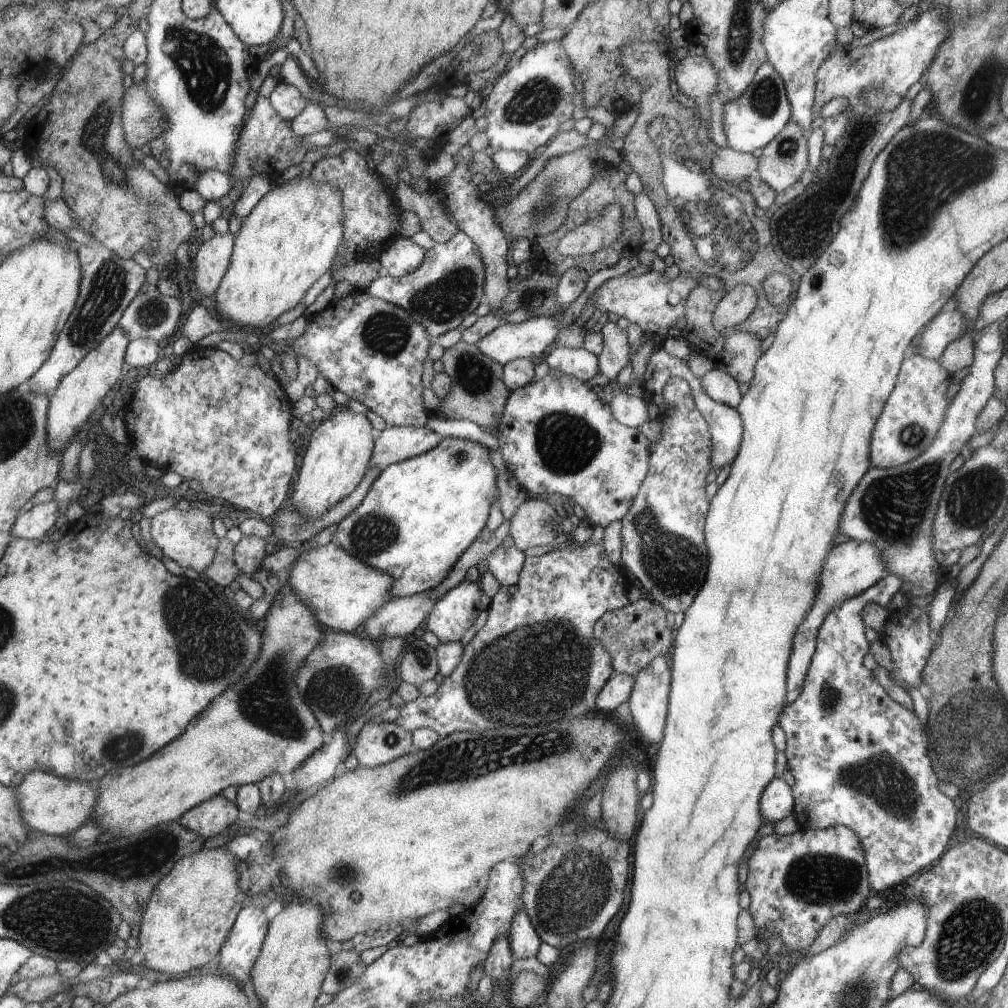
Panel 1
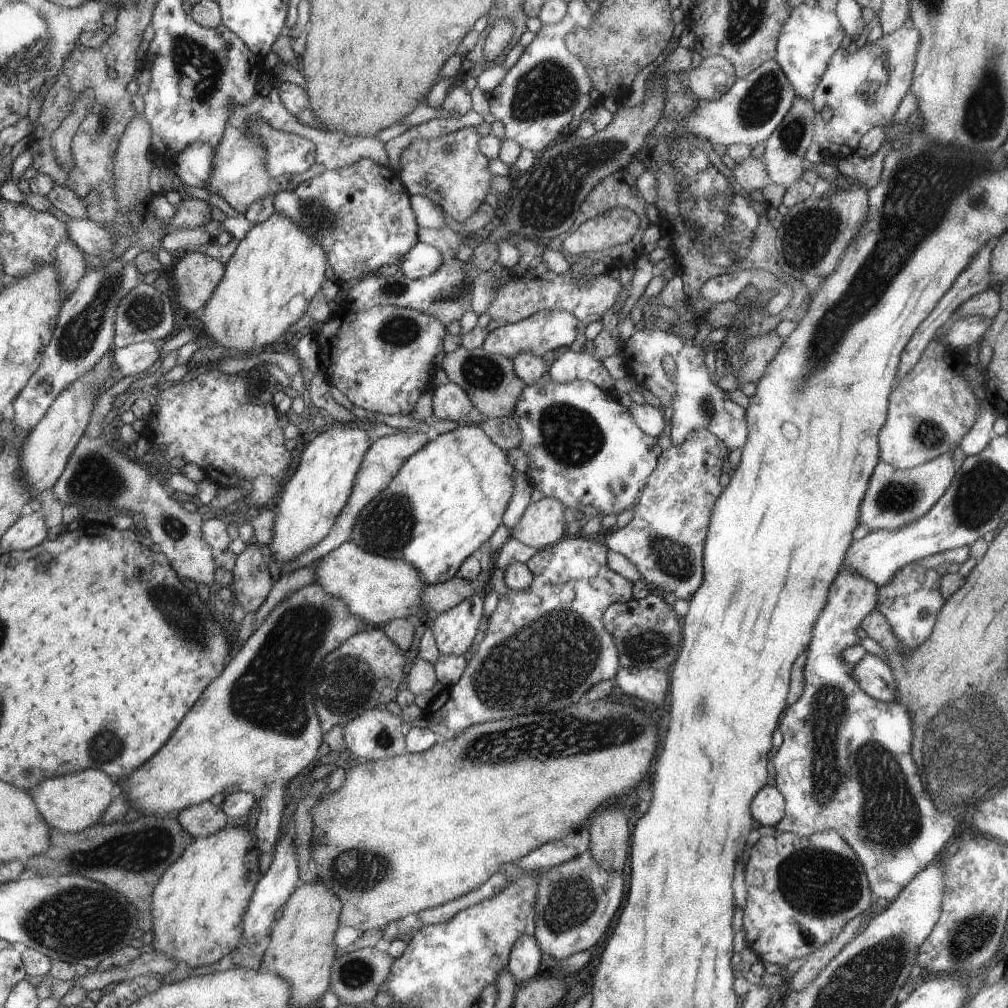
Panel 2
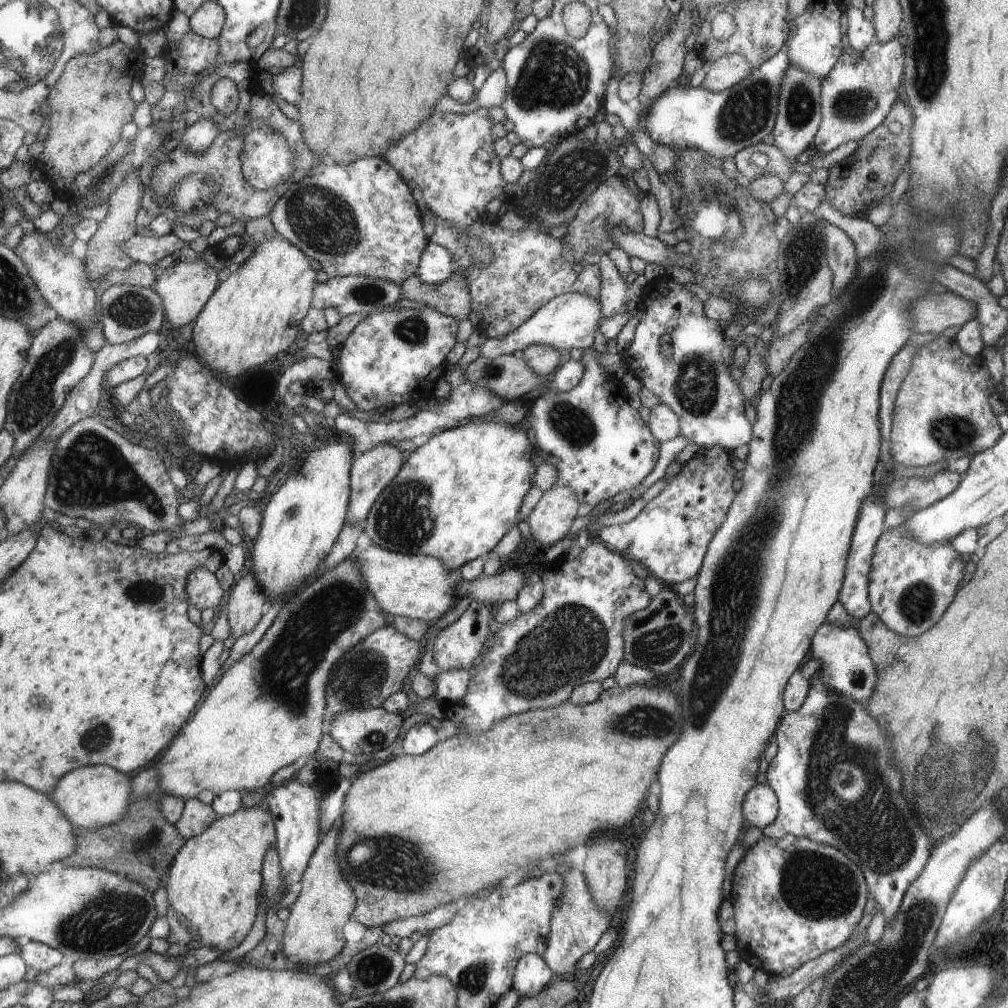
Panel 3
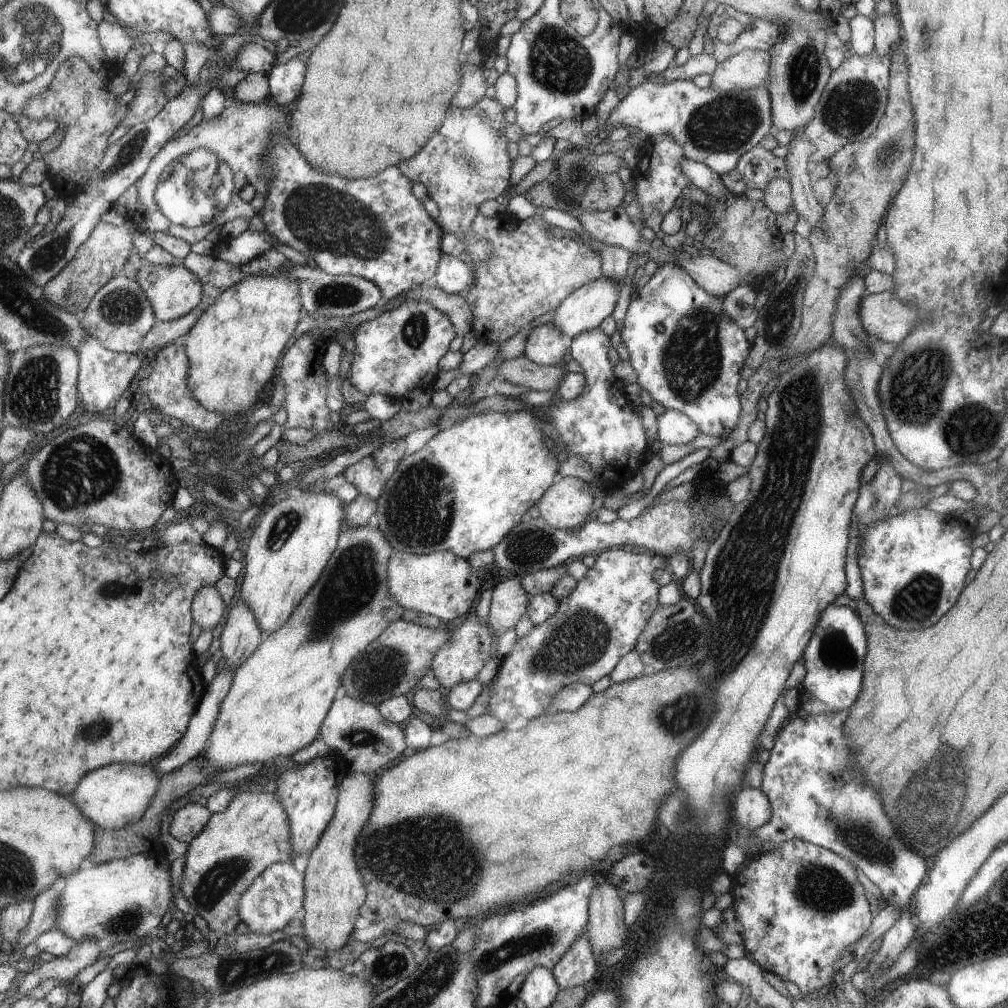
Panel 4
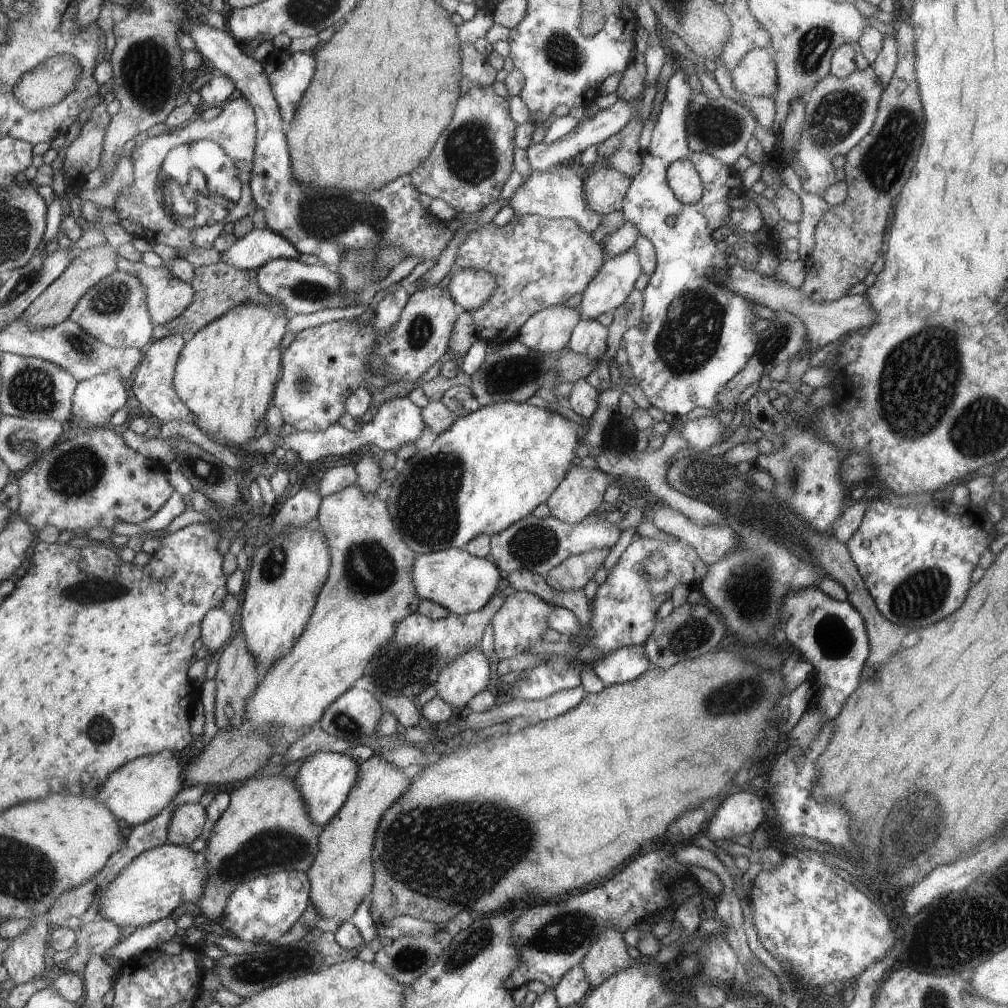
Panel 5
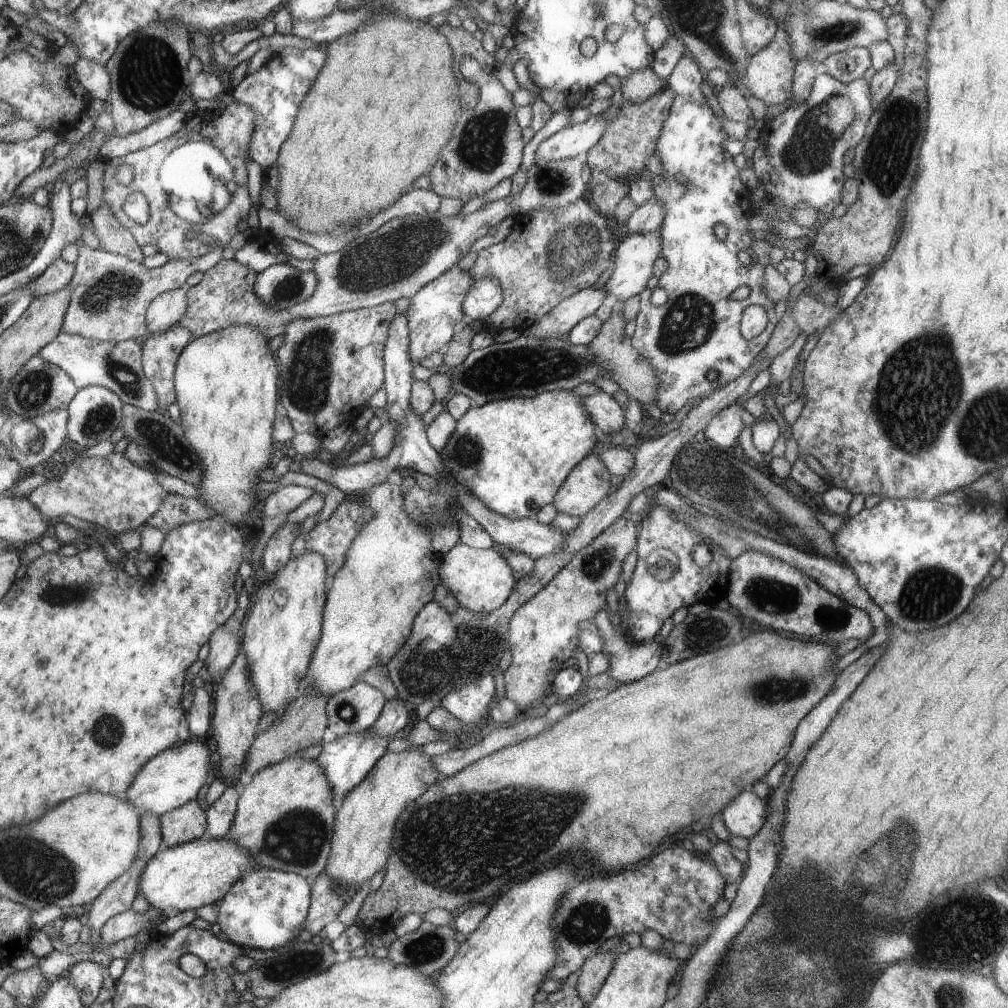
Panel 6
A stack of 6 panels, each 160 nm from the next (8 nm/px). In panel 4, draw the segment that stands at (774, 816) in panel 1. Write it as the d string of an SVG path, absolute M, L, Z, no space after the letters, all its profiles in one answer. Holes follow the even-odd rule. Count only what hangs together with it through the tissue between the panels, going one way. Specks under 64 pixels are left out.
M746 785L737 795L736 813L732 813L732 822L738 829L744 827L753 831L762 826L771 817L771 804L768 797L759 788Z

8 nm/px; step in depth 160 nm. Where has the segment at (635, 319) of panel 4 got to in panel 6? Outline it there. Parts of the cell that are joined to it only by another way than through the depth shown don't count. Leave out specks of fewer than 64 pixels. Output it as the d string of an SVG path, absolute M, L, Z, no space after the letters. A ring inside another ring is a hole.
M690 54L683 55L675 65L672 73L669 74L669 77L667 78L667 86L675 91L676 96L674 105L671 106L671 113L668 115L667 120L664 121L662 136L658 140L658 150L656 150L656 153L658 153L662 159L663 174L660 177L653 174L651 176L652 182L648 182L648 180L644 180L644 178L641 177L636 177L635 179L630 180L628 184L628 197L632 199L634 204L637 204L637 207L639 207L641 204L644 204L644 202L648 202L648 199L657 198L660 202L662 202L666 211L665 219L663 220L659 231L662 241L661 256L668 261L668 269L666 273L659 278L657 286L666 290L667 300L665 304L655 306L650 301L650 296L652 296L653 290L646 288L641 292L641 309L636 317L637 327L633 336L631 336L631 343L636 347L636 350L639 350L639 353L646 360L649 360L652 363L652 366L657 370L657 373L659 374L659 389L657 390L656 405L663 412L669 412L670 414L676 414L680 408L682 408L682 406L688 405L686 404L688 400L692 400L692 398L701 398L702 400L703 398L711 397L712 394L714 394L719 388L722 388L729 382L735 381L738 377L742 377L746 370L750 369L757 360L758 354L762 352L764 345L772 336L772 331L774 330L776 323L779 321L776 312L776 304L774 301L769 299L769 296L764 290L765 266L760 264L759 261L757 261L753 256L752 242L754 242L754 239L752 238L749 227L750 216L744 212L744 210L750 210L750 212L752 212L750 198L748 198L748 194L750 194L751 191L746 190L746 188L744 188L744 184L740 182L740 178L738 178L738 167L734 166L734 158L730 153L727 153L727 150L723 147L723 143L729 137L726 131L724 131L723 127L725 120L714 114L712 108L710 107L710 103L708 103L708 98L706 98L704 92L702 91L702 84L704 84L706 81L708 81L707 76L701 70L698 61L696 61L695 58ZM714 224L725 224L728 227L728 236L724 242L720 242L720 240L714 236ZM740 250L744 250L748 258L751 258L749 259L748 265L742 266L742 264L740 264L740 260L738 260L738 252L740 252ZM739 286L749 286L752 288L749 296L744 300L734 300L734 298L732 298L732 292L734 292L734 290L736 290L736 288ZM750 305L760 305L762 308L765 308L767 317L769 318L769 323L764 332L761 332L758 336L755 336L750 340L746 340L740 332L739 324L740 319L743 317L744 309L748 308Z

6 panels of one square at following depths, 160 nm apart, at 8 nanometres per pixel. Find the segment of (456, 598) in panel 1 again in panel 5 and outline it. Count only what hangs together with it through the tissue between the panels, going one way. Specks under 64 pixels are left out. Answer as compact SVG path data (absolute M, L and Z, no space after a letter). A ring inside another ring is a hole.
M476 646L460 654L444 670L440 670L436 680L438 698L448 702L457 714L465 713L468 702L490 684L492 670L480 649Z

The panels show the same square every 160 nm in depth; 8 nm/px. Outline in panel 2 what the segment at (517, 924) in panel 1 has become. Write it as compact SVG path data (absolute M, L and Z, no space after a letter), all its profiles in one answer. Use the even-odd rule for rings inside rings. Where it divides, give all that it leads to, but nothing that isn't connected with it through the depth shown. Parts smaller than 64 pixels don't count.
M529 935L520 937L512 949L508 972L520 986L543 972L542 953L536 939Z

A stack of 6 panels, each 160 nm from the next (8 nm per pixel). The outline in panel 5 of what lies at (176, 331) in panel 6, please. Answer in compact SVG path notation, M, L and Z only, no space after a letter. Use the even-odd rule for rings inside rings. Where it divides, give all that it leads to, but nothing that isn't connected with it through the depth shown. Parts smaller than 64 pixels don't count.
M180 334L152 342L152 346L148 348L148 358L144 358L144 361L140 362L138 375L132 380L132 392L150 420L164 424L170 421L196 424L196 416L192 414L187 404L180 399L174 384L176 366L179 364L179 358L186 348L186 343L187 337Z

